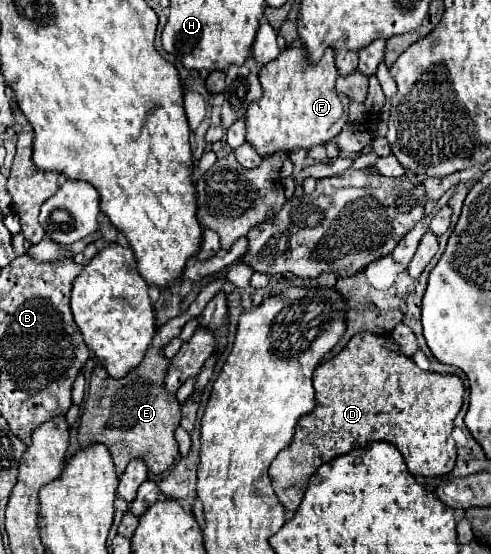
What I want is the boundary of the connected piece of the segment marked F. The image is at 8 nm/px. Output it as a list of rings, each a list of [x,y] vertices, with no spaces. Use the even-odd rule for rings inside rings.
[[[287,46],[285,50],[281,50],[281,54],[271,60],[269,64],[265,64],[259,72],[259,80],[261,80],[261,88],[263,88],[263,96],[259,100],[255,100],[253,104],[249,104],[247,114],[245,114],[245,124],[247,124],[247,142],[253,144],[257,148],[257,152],[261,156],[269,156],[273,152],[291,152],[293,148],[313,148],[319,144],[325,144],[329,140],[333,140],[343,126],[347,124],[347,106],[349,106],[349,98],[341,96],[335,90],[335,78],[339,74],[337,66],[335,66],[335,52],[333,48],[329,48],[329,52],[325,52],[325,56],[313,64],[307,60],[307,52],[303,46]]]

